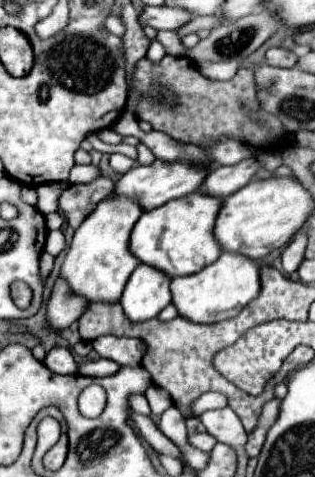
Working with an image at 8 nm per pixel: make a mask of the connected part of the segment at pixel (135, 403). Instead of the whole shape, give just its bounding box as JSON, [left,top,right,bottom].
[131,395,151,415]

